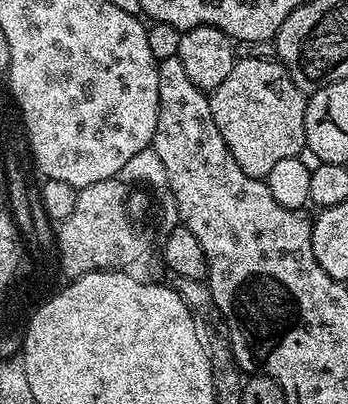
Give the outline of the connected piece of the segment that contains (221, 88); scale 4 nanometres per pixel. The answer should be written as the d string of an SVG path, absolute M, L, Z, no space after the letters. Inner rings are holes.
M257 55L243 56L225 70L222 82L208 97L210 120L221 135L230 160L245 173L265 174L280 159L297 157L303 152L306 136L302 116L306 101L297 85L284 82L284 70L277 60L265 61Z

